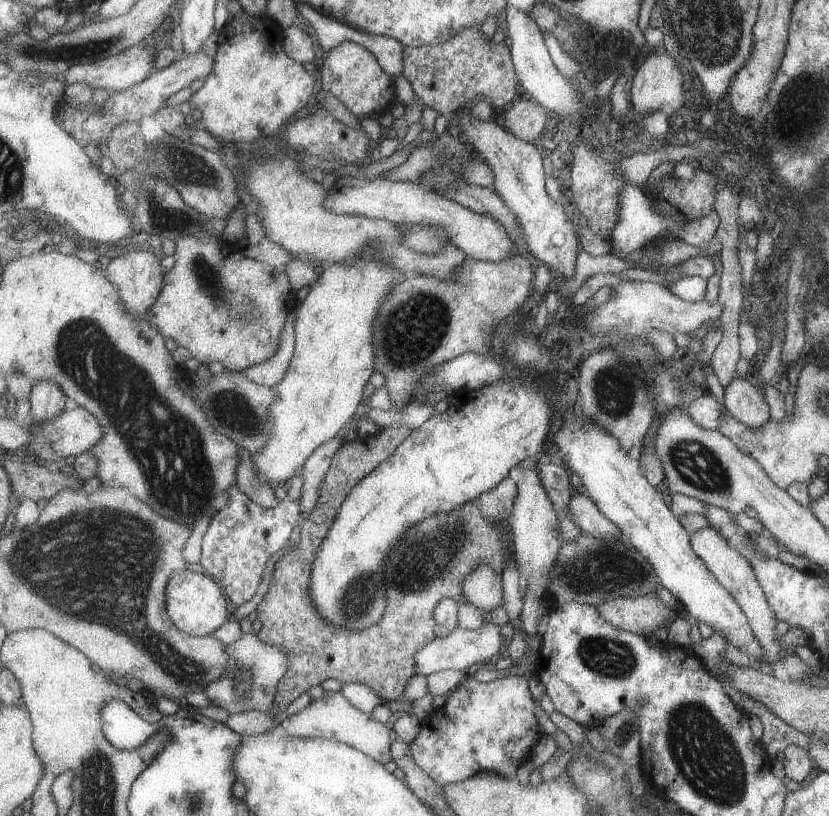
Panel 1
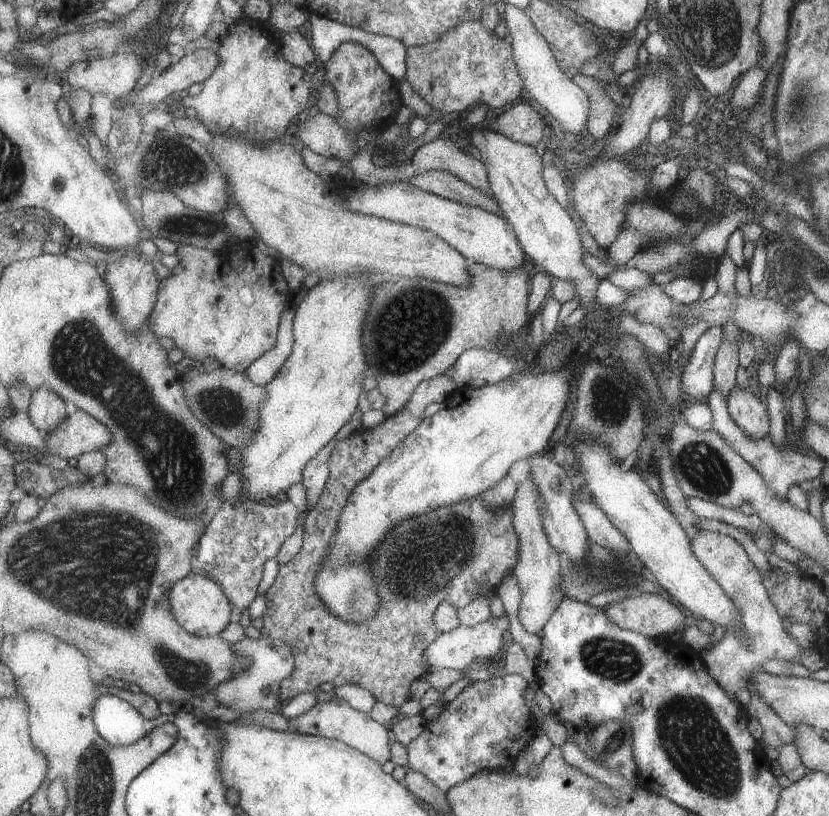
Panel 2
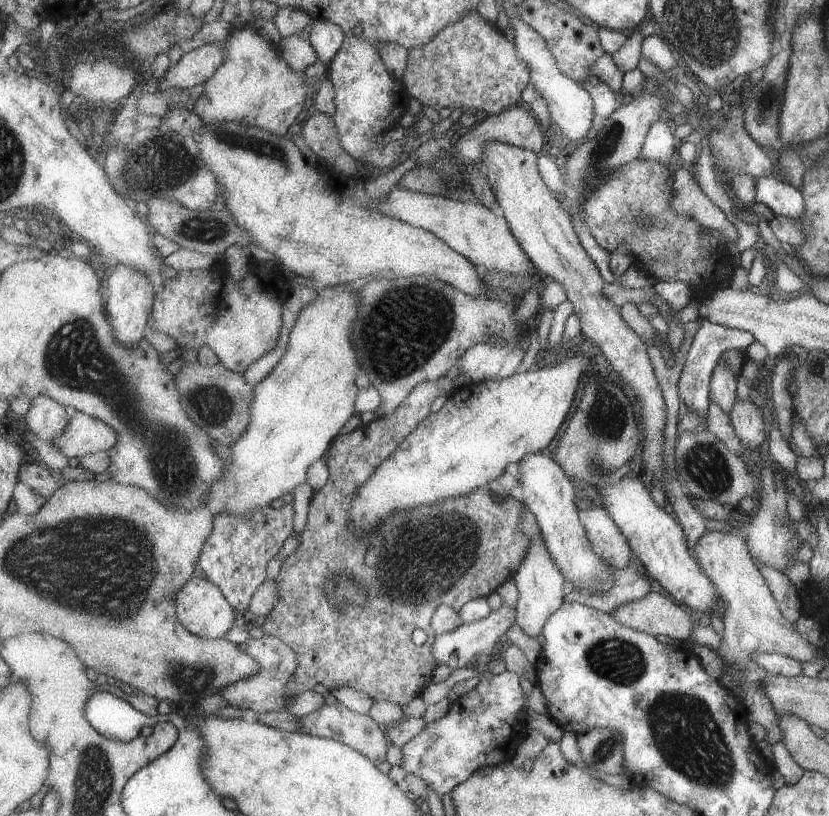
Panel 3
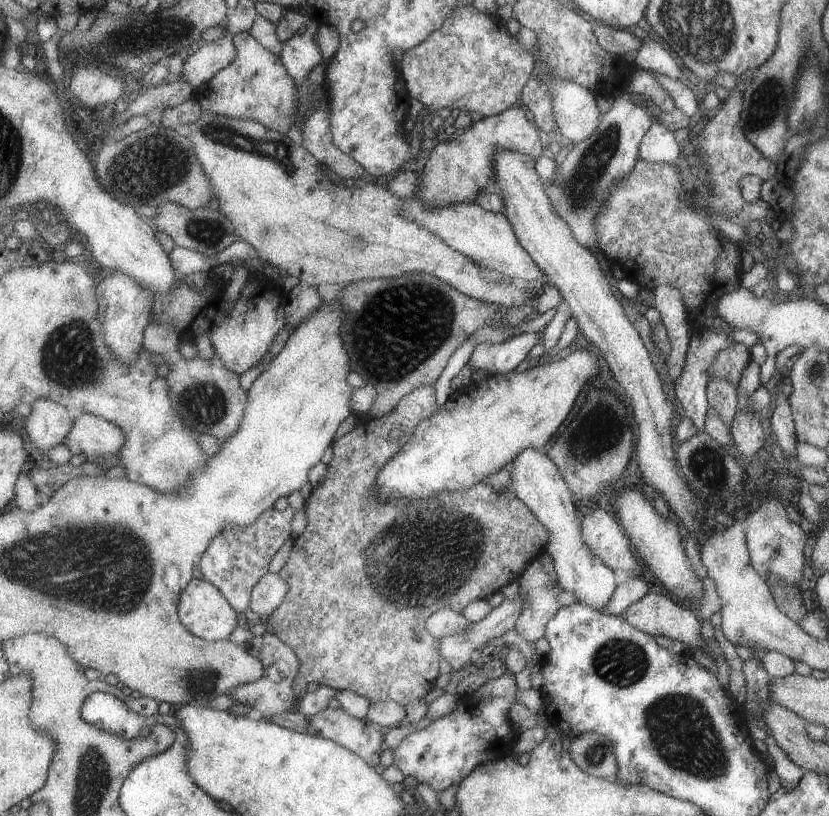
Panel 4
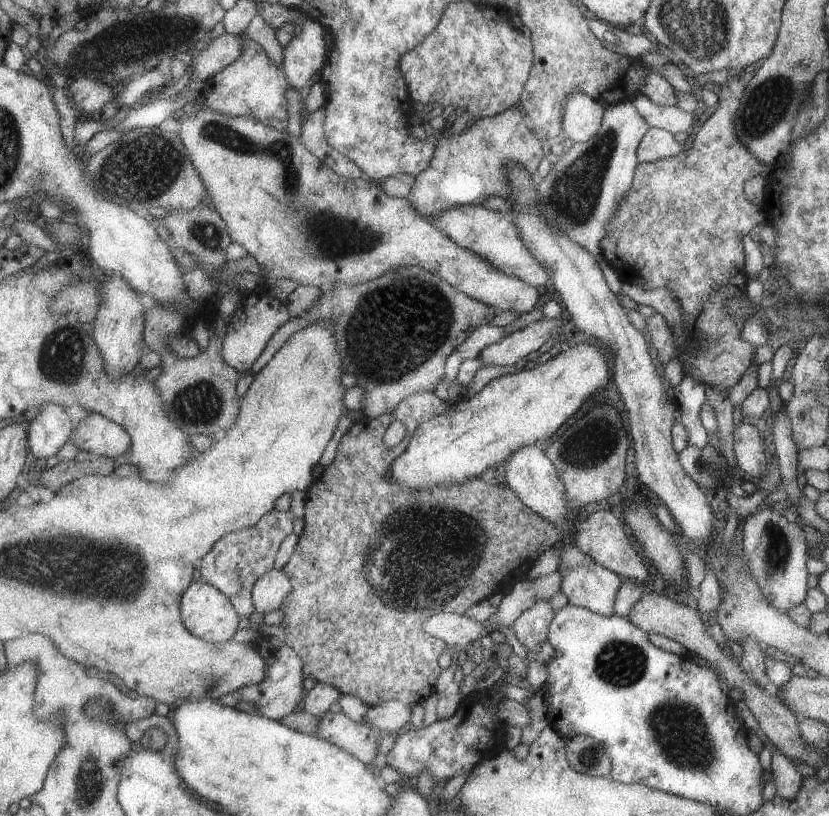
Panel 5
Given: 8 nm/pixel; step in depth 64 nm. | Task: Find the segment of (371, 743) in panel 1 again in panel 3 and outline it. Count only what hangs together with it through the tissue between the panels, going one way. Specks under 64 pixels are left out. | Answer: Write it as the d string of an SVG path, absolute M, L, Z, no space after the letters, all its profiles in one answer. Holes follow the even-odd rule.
M337 704L337 706L323 706L317 712L313 712L311 716L305 716L301 720L301 732L303 734L311 734L317 738L329 738L329 740L337 740L343 742L351 748L355 748L357 752L365 754L369 760L373 760L377 766L381 762L385 762L385 752L391 744L387 728L383 728L377 720L373 720L371 716L363 716L353 712L351 708L347 708L345 704Z

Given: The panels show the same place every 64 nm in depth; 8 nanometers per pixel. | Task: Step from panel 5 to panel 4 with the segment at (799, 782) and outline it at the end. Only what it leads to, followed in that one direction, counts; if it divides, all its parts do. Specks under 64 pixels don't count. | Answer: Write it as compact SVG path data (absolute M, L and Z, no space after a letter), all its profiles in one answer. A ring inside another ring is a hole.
M767 734L765 744L767 744L767 754L769 754L771 760L773 760L773 772L777 774L777 778L779 778L779 782L781 782L781 788L785 788L785 792L795 790L797 784L801 782L805 770L799 768L795 762L791 762L791 760L787 758L787 754L777 746L777 742L773 740L773 736Z

